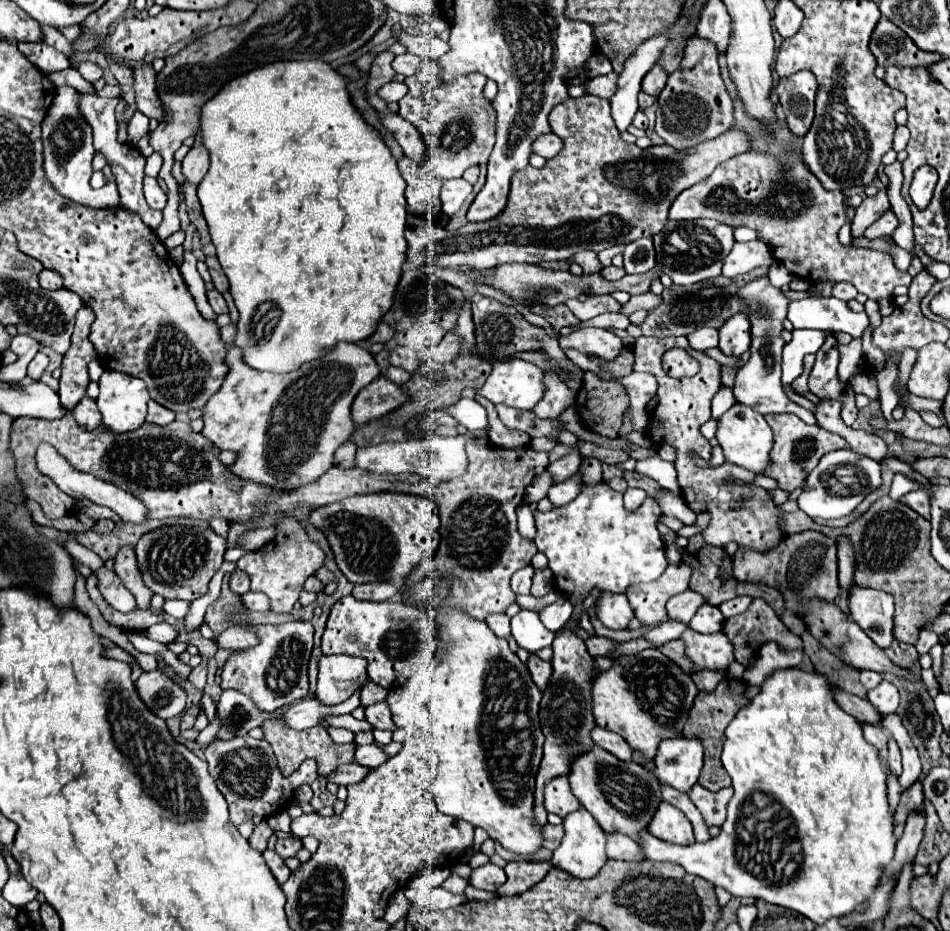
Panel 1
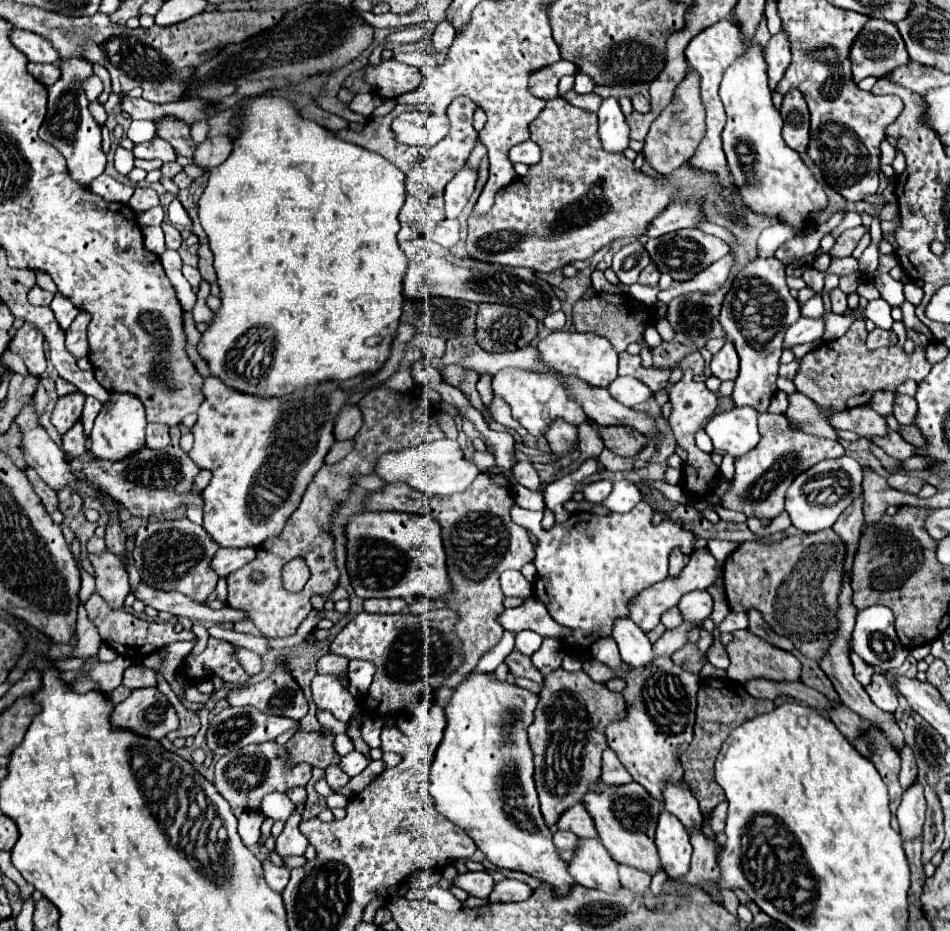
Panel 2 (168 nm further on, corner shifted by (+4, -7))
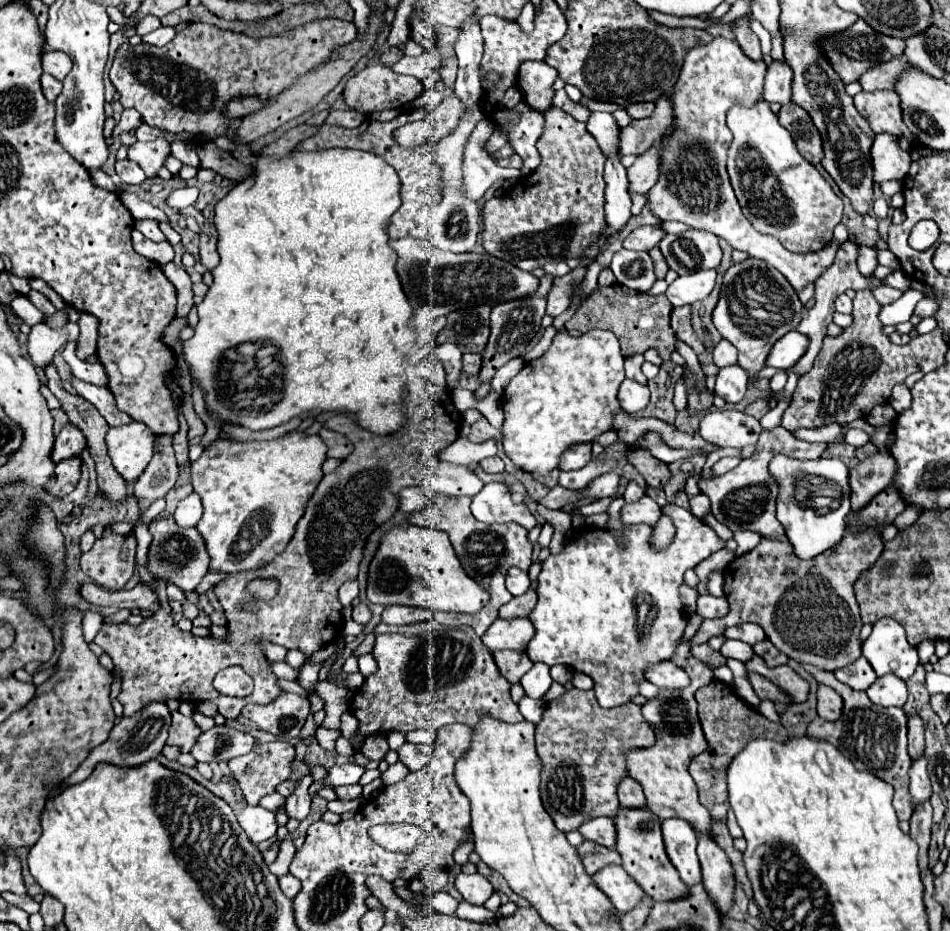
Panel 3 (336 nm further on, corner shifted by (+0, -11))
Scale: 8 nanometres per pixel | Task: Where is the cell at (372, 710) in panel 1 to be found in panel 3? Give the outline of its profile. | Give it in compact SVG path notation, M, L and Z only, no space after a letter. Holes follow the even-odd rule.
M405 742L399 750L399 760L409 768L409 770L419 770L423 764L427 764L431 760L431 746L425 744L413 744L413 742Z

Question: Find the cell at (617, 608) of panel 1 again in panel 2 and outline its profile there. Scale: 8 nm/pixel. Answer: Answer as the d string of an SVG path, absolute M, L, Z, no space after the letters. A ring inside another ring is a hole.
M619 618L615 622L613 640L617 642L617 646L621 650L623 662L627 662L633 668L649 666L655 660L653 644L641 632L641 628L633 620L629 620L629 618Z

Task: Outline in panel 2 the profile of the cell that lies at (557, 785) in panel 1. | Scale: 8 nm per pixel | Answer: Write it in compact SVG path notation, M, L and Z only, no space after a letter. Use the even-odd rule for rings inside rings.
M583 804L571 806L557 822L559 830L571 830L573 834L581 836L581 838L597 838L597 830L595 830L595 822L593 818L587 814Z

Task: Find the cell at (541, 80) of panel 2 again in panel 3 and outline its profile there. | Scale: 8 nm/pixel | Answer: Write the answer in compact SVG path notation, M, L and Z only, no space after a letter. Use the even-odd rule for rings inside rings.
M525 62L519 72L519 88L529 106L539 112L545 112L553 106L553 82L557 80L557 70L545 62Z

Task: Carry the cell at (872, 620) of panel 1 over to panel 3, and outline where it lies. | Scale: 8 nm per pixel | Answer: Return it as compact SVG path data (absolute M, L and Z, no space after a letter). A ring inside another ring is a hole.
M879 618L873 624L869 638L863 642L863 656L877 676L895 674L901 680L907 680L919 664L917 650L907 644L905 630L891 618Z

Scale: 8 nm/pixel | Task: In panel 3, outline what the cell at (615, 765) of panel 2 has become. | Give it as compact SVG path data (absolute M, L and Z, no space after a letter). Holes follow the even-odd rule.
M631 776L621 778L621 782L617 786L617 796L619 796L621 806L625 806L625 808L641 808L641 806L645 806L643 788Z

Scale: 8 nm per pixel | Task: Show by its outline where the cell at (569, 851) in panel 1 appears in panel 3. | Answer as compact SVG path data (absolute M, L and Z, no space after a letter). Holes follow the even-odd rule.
M609 864L601 870L597 870L593 876L595 886L611 900L611 904L621 912L629 912L641 898L643 898L643 890L639 884L635 884L635 880L629 878L629 874L617 866L617 864Z

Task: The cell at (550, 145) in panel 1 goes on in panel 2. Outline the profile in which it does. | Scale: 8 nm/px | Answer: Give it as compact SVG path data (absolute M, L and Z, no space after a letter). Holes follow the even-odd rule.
M527 140L527 142L523 142L523 144L519 144L519 146L513 146L513 148L509 150L509 160L511 160L513 164L515 164L515 162L523 162L523 164L531 166L531 164L539 162L539 158L541 158L539 146L537 146L533 140Z

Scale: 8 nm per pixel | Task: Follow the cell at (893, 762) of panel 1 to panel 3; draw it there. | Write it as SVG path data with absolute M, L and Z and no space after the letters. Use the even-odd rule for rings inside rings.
M803 664L803 668L807 672L811 672L817 678L817 682L837 690L845 702L843 704L843 718L839 718L835 722L815 718L809 724L807 734L823 738L823 740L831 742L833 746L837 746L855 764L857 770L867 770L867 772L879 776L881 780L889 782L895 788L893 806L897 810L897 818L909 820L913 810L911 810L911 802L909 802L909 776L907 776L907 770L911 766L911 758L907 754L907 714L901 708L875 706L867 698L865 692L855 692L853 688L847 688L845 684L841 684L833 676L833 672L825 672L825 670L819 670L815 666L811 668L805 664Z

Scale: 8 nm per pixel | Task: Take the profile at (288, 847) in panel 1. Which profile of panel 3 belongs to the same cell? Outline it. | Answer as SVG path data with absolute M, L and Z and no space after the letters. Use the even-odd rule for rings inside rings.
M307 774L299 780L295 792L287 798L287 806L285 806L285 812L289 818L295 818L295 820L305 820L307 814L309 814L309 804L311 804L311 796L307 792L307 788L313 784L313 776Z

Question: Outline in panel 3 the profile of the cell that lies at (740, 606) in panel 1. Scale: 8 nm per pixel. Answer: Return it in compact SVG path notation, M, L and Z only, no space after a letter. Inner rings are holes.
M739 624L739 626L731 626L725 630L725 638L737 638L737 640L743 640L747 644L755 644L759 640L765 640L765 632L763 628L759 628L757 624Z

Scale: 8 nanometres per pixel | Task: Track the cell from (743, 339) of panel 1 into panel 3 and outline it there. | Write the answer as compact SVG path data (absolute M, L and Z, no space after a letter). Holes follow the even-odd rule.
M725 366L717 374L715 394L721 396L725 402L739 402L747 390L747 372L739 366Z

